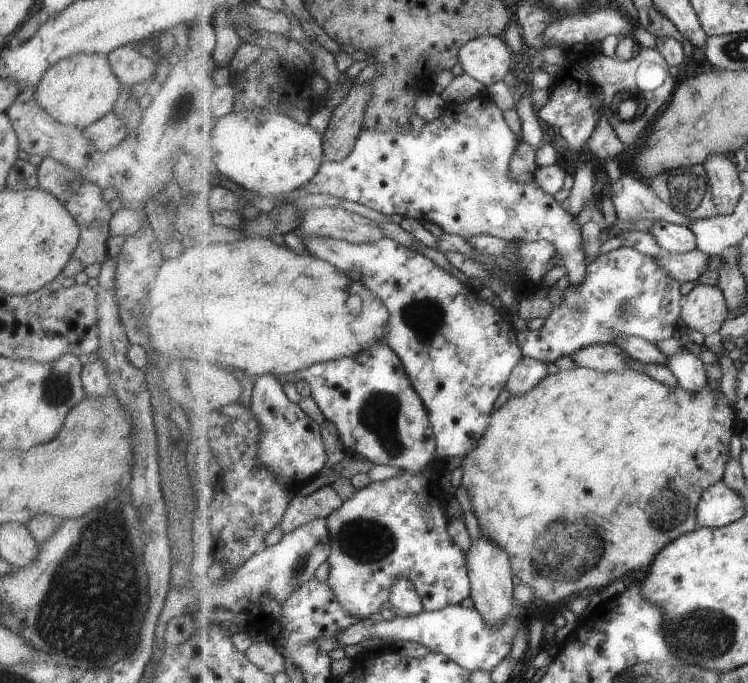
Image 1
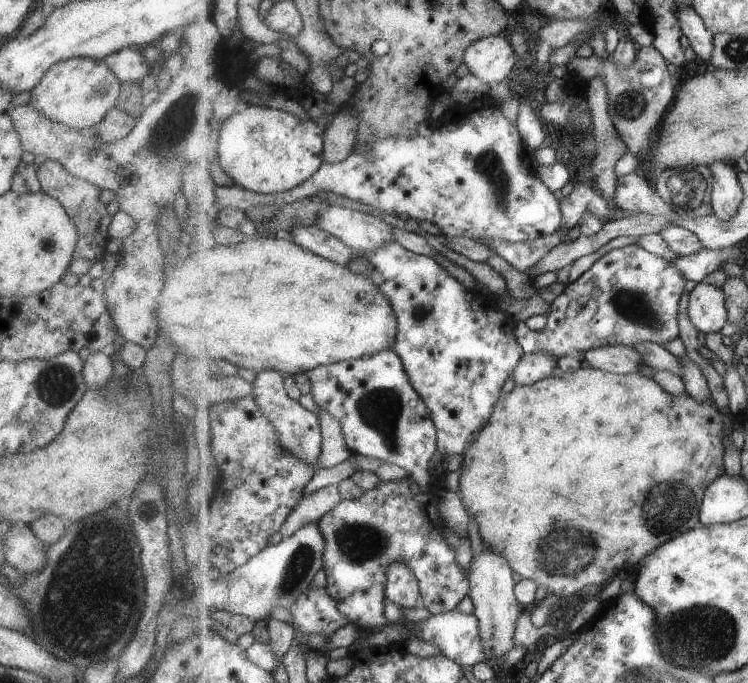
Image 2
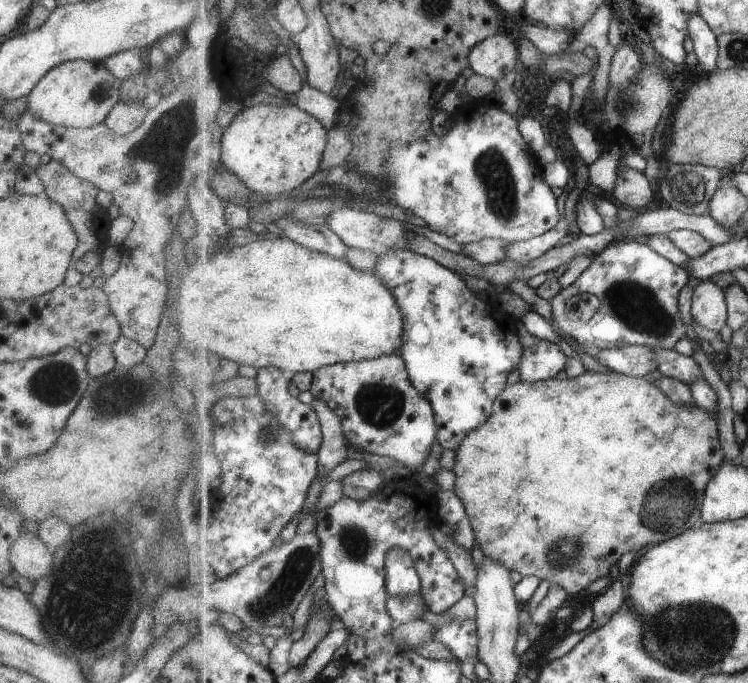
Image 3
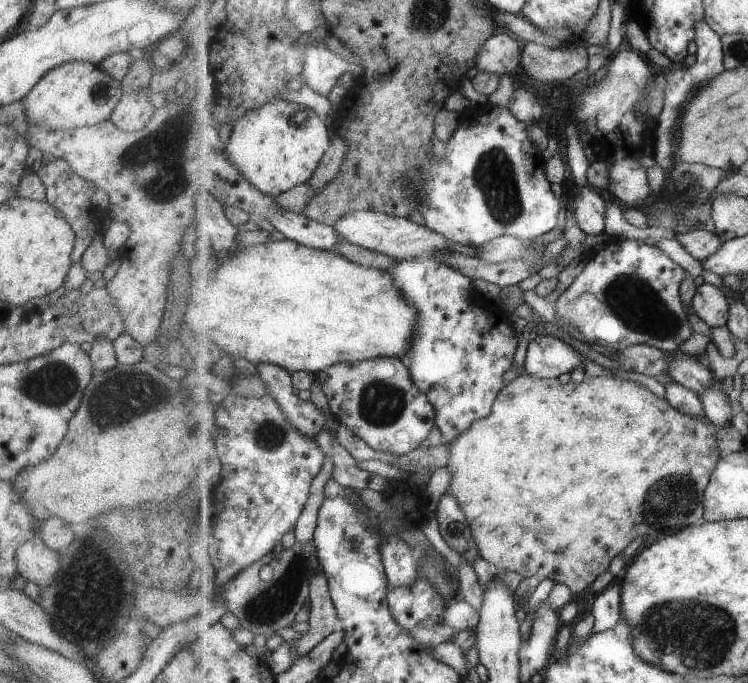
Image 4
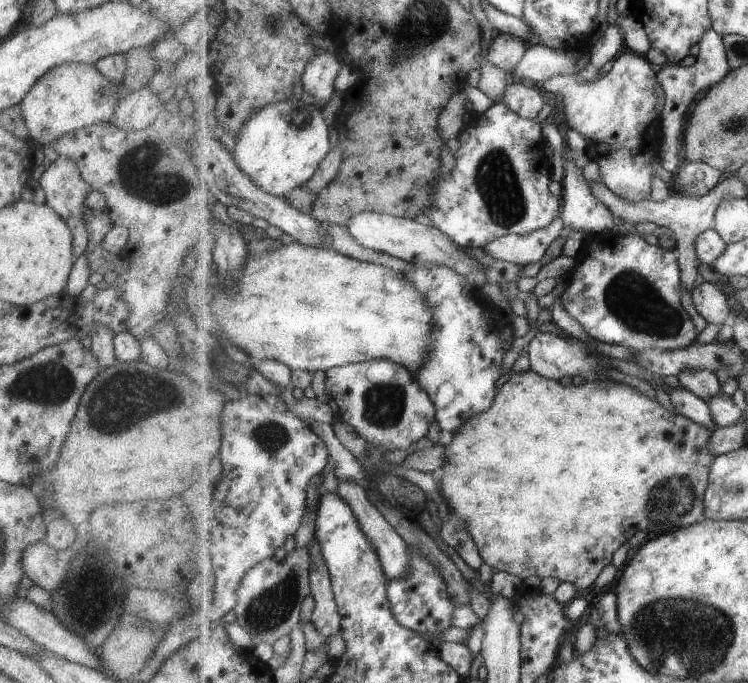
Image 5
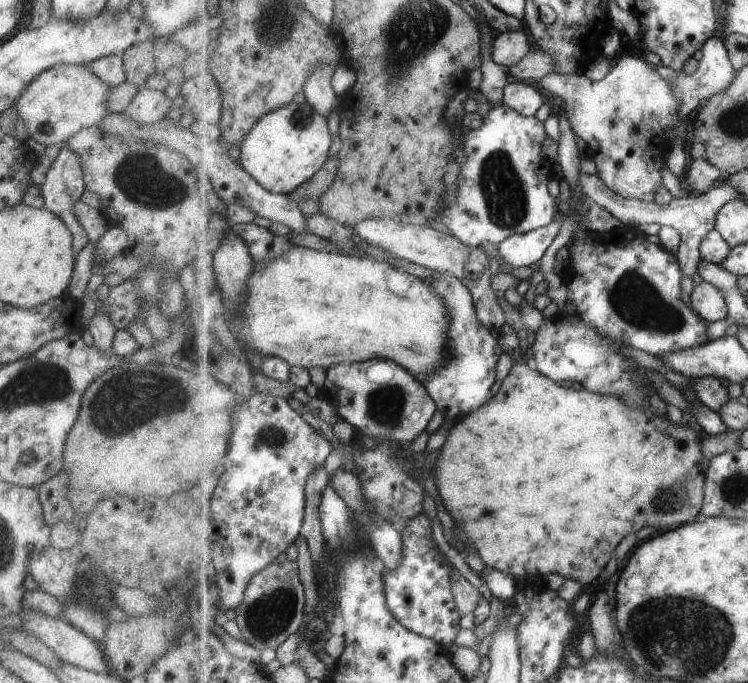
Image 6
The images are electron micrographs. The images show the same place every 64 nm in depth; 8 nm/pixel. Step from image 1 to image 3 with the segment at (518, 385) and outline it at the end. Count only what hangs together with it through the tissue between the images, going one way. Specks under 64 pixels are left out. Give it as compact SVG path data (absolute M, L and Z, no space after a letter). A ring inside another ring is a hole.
M542 340L533 348L524 349L518 372L519 379L537 382L557 376L565 368L571 353L561 343Z

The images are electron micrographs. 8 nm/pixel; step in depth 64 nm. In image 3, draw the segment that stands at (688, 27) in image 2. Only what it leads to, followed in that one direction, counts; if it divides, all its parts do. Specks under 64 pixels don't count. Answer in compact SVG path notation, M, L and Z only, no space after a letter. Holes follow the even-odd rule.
M695 14L691 18L690 38L694 45L693 51L697 56L700 76L717 72L719 70L719 38L700 14Z

